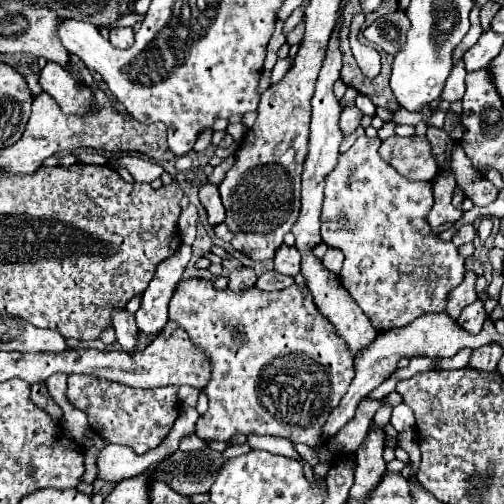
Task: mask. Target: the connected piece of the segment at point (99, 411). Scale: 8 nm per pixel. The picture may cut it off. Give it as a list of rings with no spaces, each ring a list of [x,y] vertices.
[[[70,376],[68,400],[88,416],[90,428],[112,444],[130,446],[136,454],[144,454],[156,448],[170,432],[178,416],[178,386],[162,386],[152,390],[130,388],[110,380],[98,380],[94,376]]]

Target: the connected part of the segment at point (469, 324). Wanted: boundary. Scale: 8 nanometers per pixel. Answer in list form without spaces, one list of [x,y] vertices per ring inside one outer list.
[[[476,300],[470,306],[466,306],[458,318],[458,324],[470,332],[470,334],[478,334],[478,330],[482,330],[484,322],[486,322],[486,310],[484,310],[484,302]]]

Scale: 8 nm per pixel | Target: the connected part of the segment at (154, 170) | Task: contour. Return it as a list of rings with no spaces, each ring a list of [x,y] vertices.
[[[130,154],[122,156],[122,158],[118,160],[118,164],[122,164],[122,166],[132,174],[134,182],[148,182],[148,184],[150,184],[152,180],[160,178],[160,174],[164,172],[160,164],[156,164],[156,162],[148,160],[148,158],[130,156]]]

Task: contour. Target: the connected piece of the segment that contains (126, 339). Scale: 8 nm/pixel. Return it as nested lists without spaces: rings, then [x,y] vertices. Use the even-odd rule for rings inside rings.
[[[126,308],[112,310],[112,328],[116,330],[116,340],[126,352],[136,350],[138,344],[138,326],[134,320],[134,314],[130,314]]]

